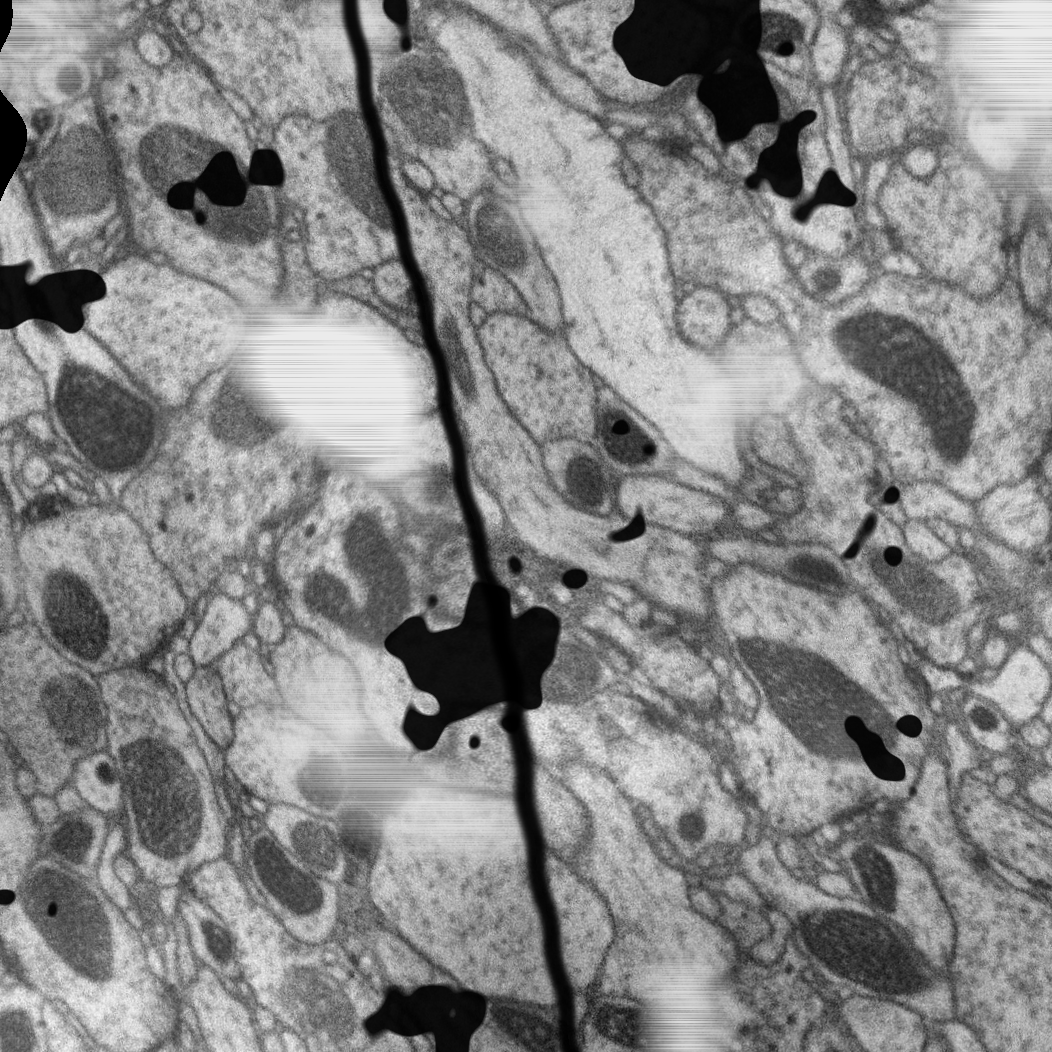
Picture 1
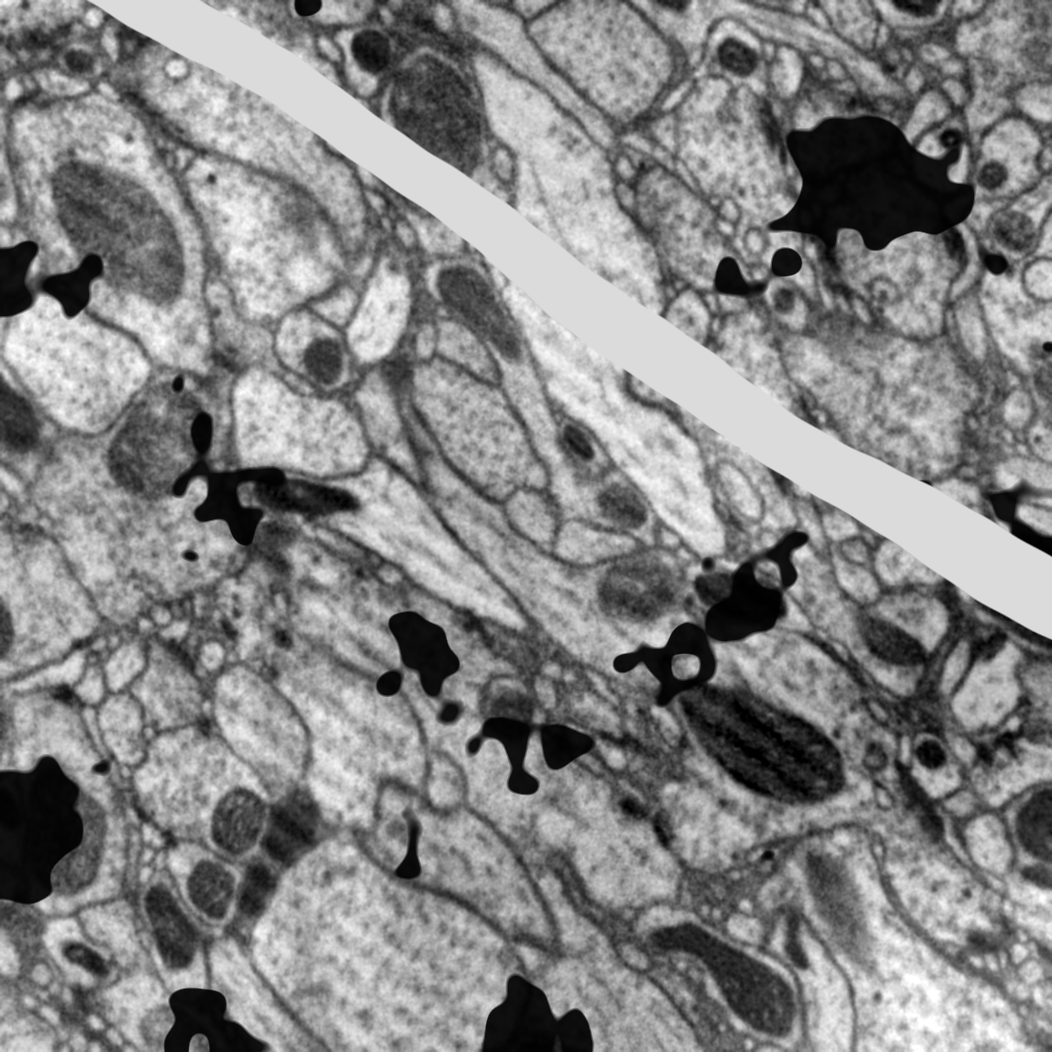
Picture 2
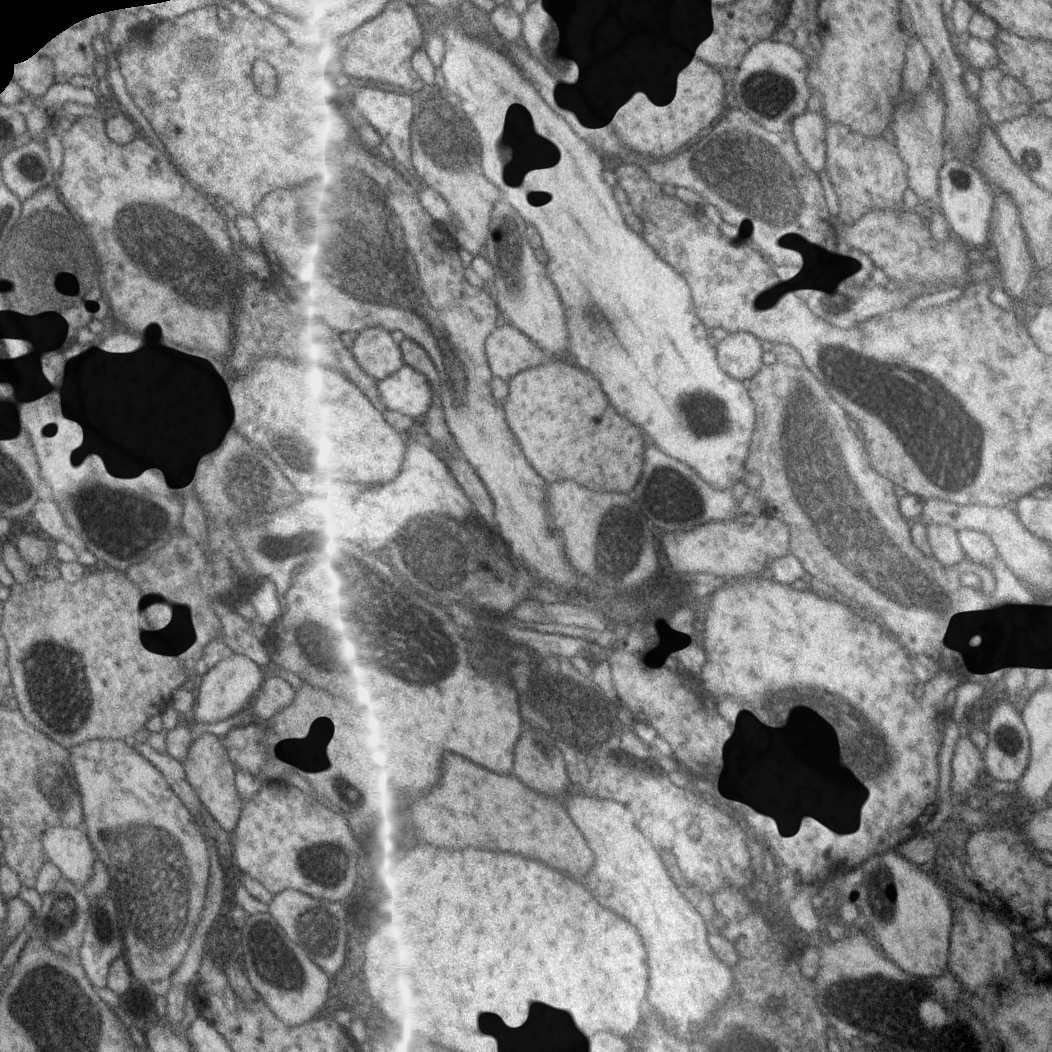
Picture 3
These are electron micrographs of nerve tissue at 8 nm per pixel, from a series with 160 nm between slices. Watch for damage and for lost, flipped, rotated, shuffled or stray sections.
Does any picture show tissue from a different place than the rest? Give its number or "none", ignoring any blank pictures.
none

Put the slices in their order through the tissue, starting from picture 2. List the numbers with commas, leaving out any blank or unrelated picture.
2, 1, 3

